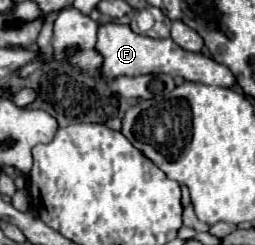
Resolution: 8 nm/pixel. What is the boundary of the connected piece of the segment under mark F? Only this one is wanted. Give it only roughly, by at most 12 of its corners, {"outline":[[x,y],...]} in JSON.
{"outline":[[99,25],[101,77],[167,73],[233,87],[229,67],[173,39]]}

